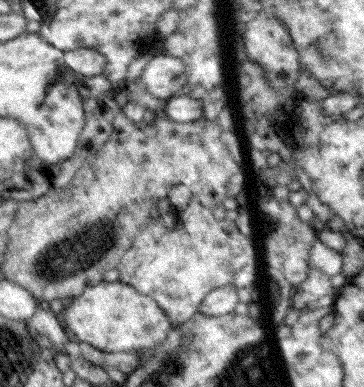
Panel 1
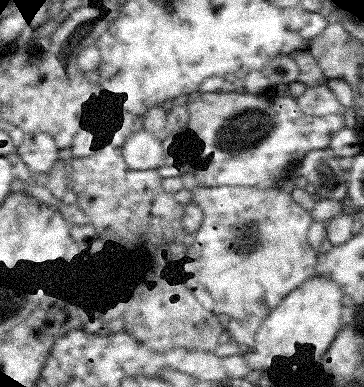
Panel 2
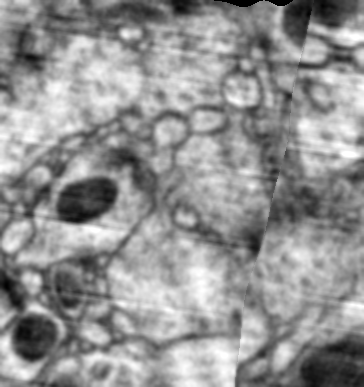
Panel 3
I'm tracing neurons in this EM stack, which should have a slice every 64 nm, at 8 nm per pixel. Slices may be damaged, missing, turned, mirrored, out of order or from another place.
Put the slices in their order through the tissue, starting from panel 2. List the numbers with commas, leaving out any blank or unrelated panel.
2, 3, 1

